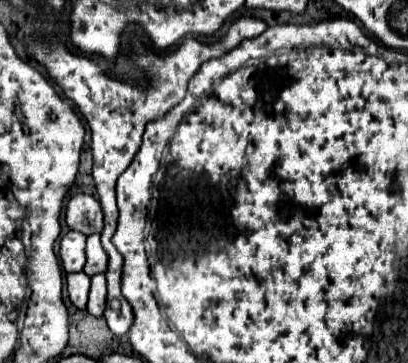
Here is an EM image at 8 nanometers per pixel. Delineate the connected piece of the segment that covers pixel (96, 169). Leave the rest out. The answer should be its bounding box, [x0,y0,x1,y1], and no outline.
[27,18,267,336]

